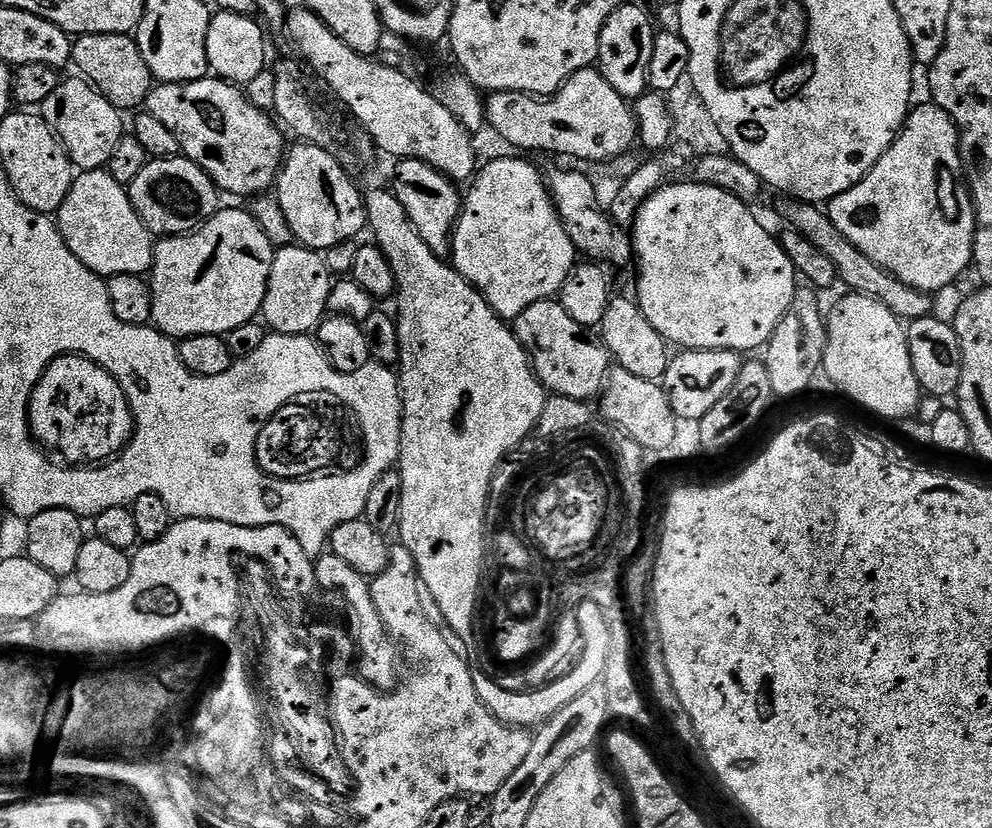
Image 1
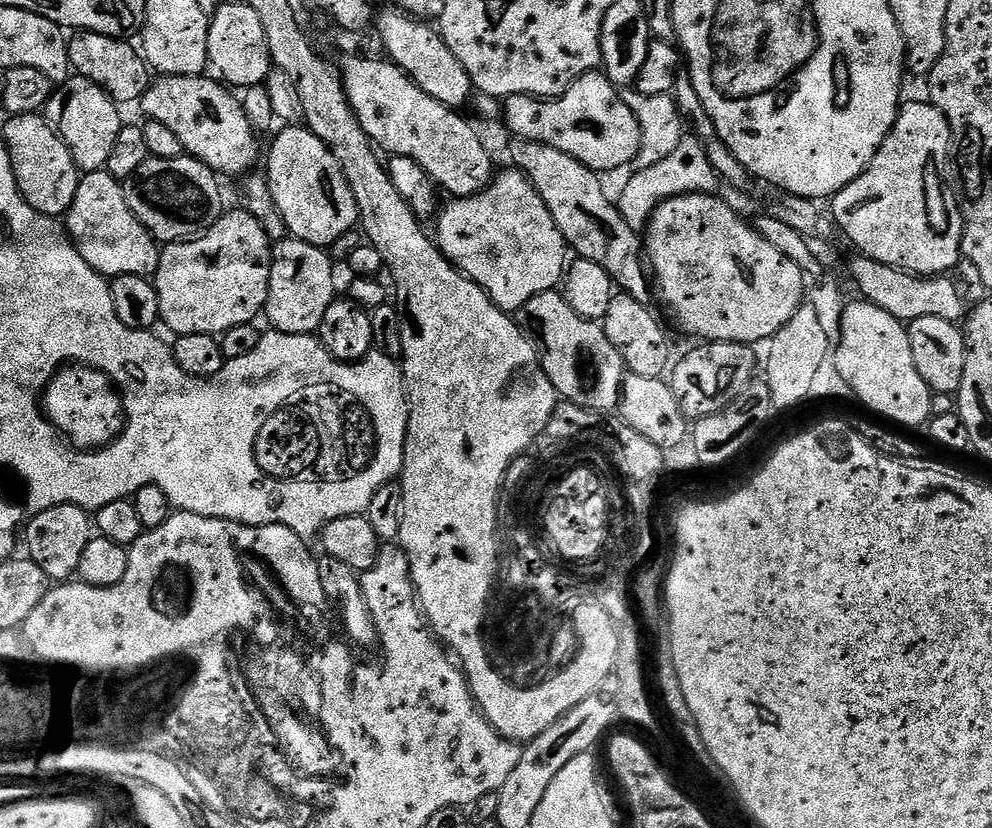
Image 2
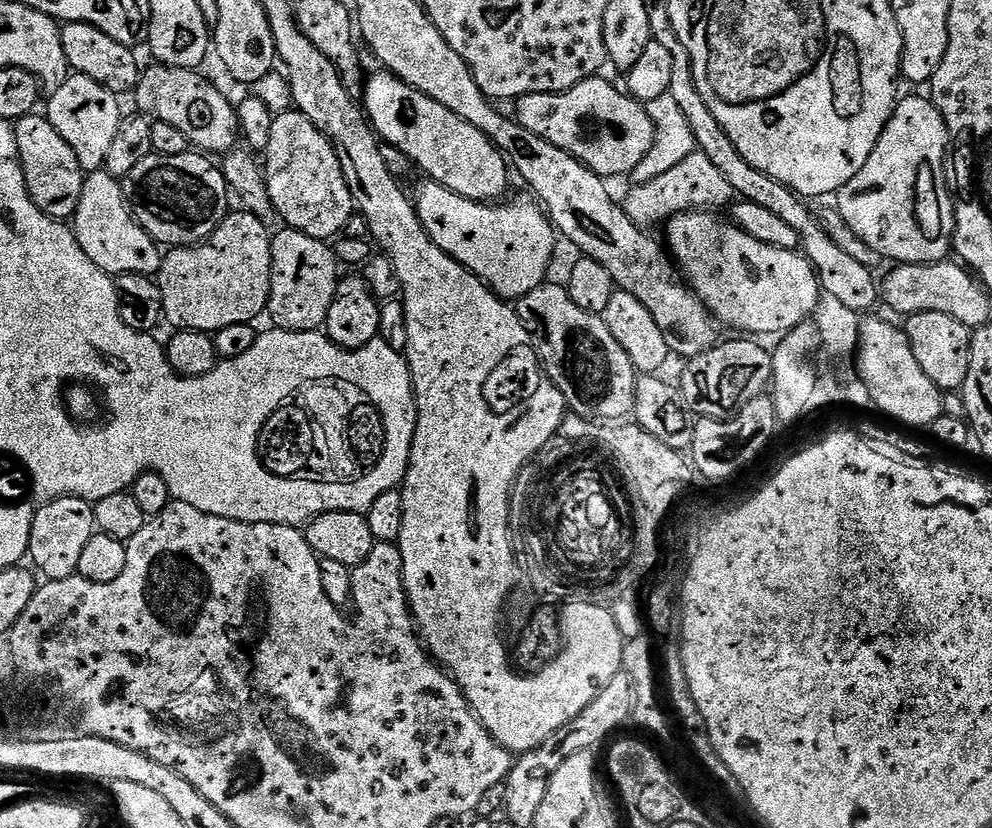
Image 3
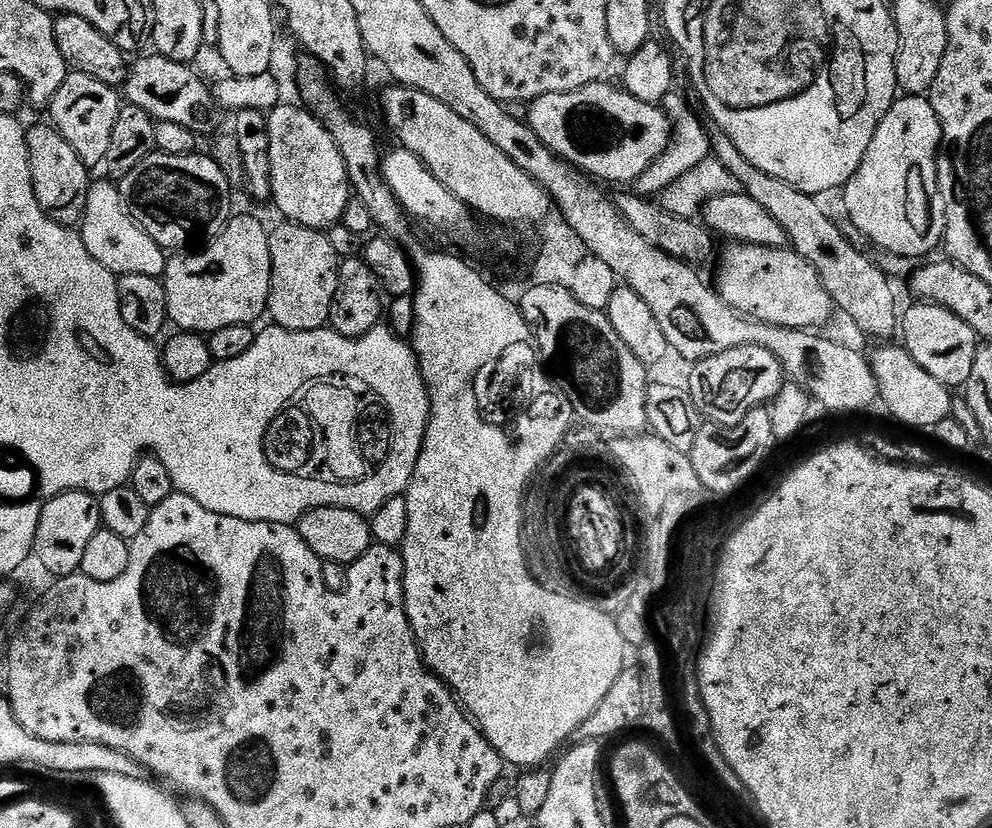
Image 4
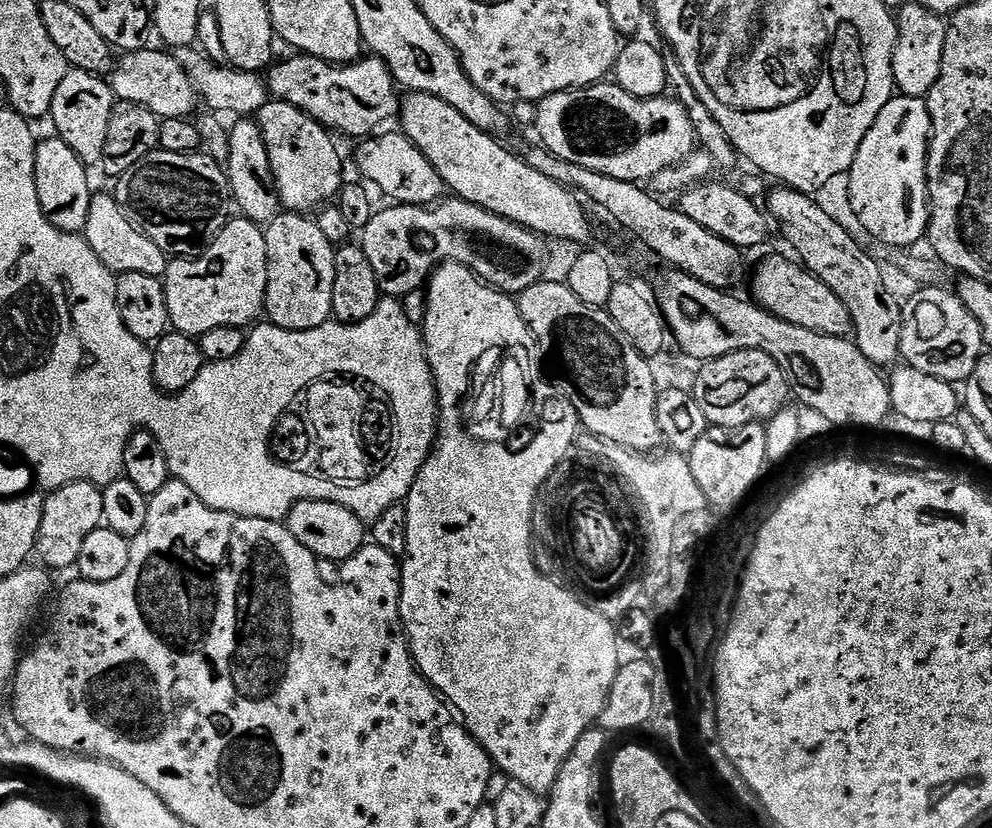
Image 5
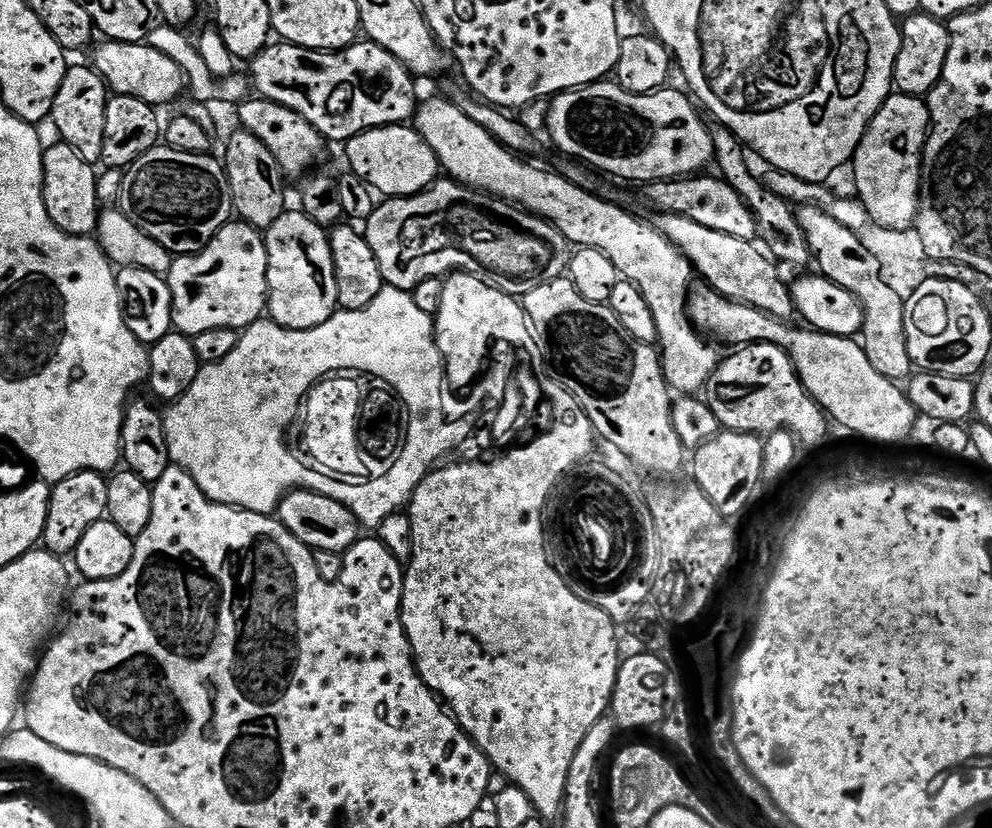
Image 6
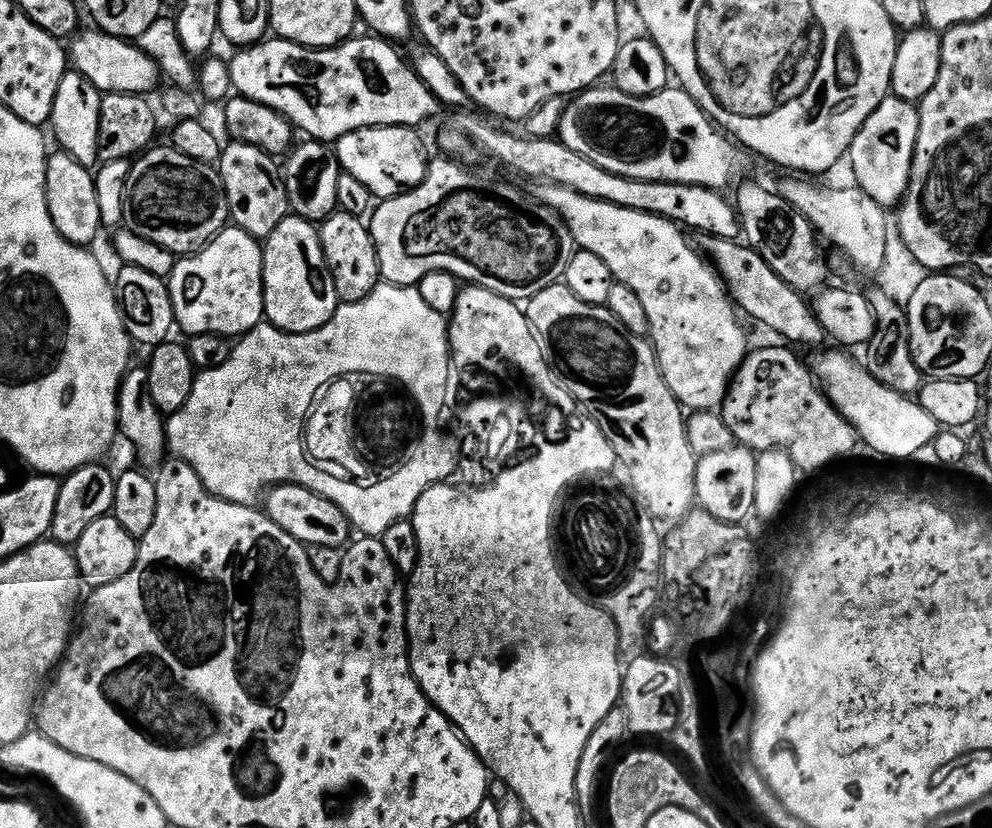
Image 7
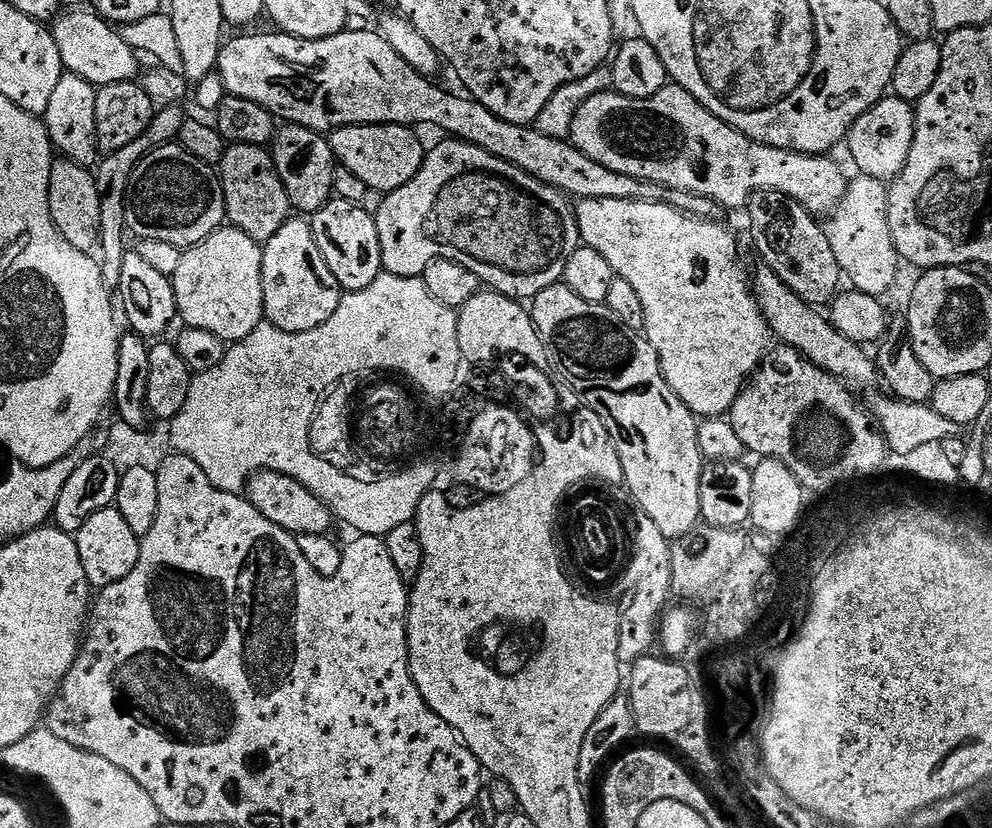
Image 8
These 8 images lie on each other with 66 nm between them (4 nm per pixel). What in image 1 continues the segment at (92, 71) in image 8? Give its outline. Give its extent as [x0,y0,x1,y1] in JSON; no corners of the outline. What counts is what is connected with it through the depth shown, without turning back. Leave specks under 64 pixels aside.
[146,78,286,198]

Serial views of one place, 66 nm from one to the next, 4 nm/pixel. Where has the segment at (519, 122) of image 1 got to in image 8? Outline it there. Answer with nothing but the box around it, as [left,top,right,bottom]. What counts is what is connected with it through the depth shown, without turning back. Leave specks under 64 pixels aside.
[570,86,850,218]

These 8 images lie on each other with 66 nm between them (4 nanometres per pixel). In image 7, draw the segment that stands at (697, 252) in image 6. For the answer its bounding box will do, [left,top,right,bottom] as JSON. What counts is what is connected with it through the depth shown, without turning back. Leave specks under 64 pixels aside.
[698,235,825,346]

